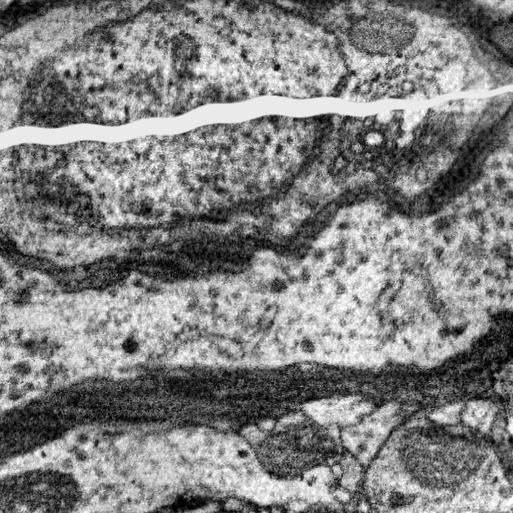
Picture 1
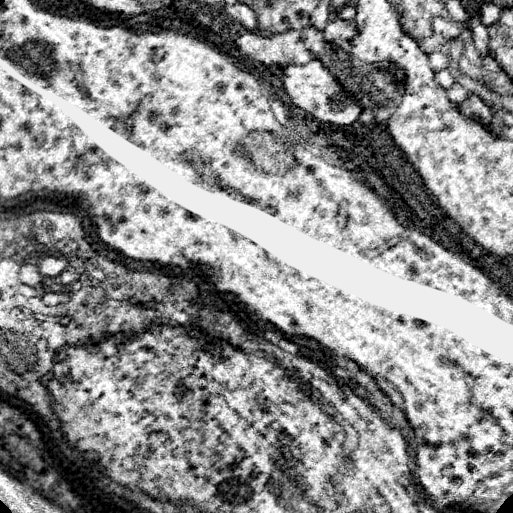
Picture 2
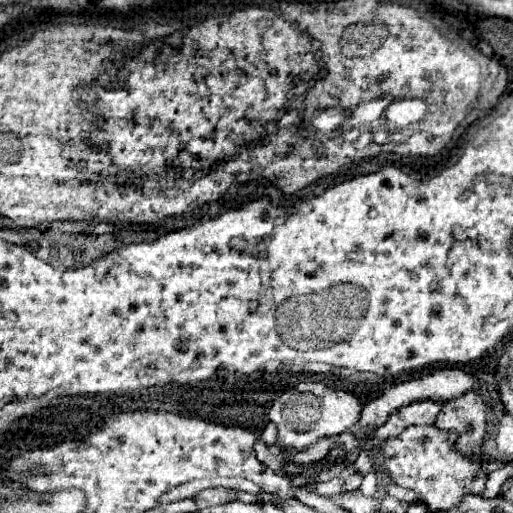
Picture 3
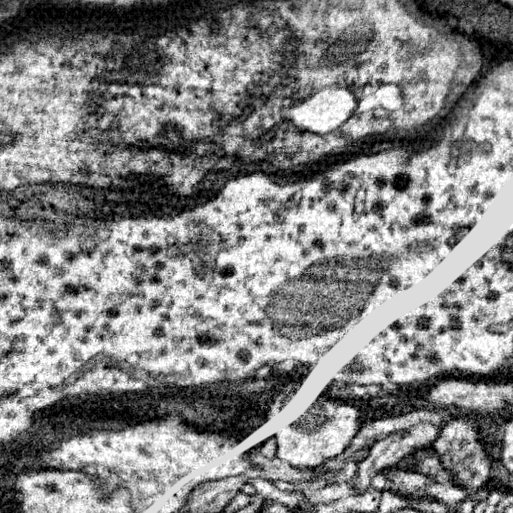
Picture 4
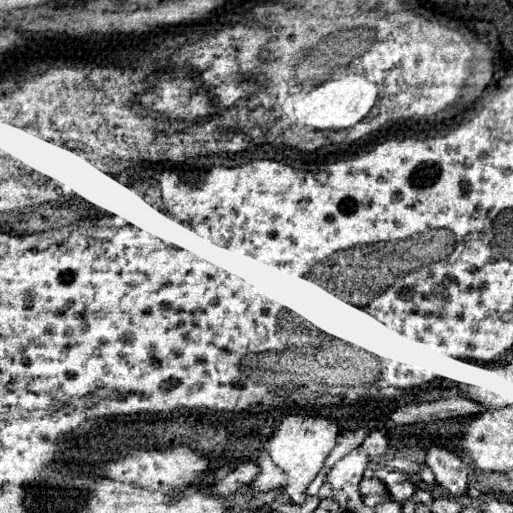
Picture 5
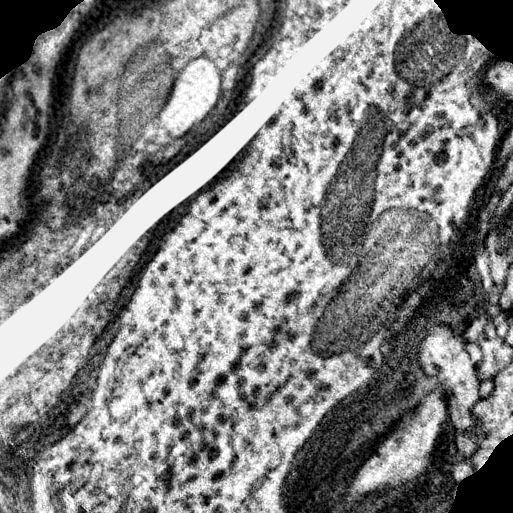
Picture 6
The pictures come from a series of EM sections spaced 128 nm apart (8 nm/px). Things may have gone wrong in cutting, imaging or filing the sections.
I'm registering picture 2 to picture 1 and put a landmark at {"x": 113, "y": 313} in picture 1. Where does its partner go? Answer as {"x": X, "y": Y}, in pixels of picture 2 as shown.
{"x": 384, "y": 337}

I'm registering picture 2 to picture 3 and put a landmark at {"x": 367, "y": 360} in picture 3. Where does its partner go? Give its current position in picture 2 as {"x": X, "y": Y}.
{"x": 256, "y": 94}

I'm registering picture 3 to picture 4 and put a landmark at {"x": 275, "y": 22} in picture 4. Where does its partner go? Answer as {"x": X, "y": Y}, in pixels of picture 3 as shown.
{"x": 279, "y": 27}

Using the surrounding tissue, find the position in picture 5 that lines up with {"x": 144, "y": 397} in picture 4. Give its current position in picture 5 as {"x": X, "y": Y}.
{"x": 144, "y": 410}

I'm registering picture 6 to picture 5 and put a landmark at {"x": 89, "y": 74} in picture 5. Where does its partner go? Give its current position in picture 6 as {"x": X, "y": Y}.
{"x": 0, "y": 257}

